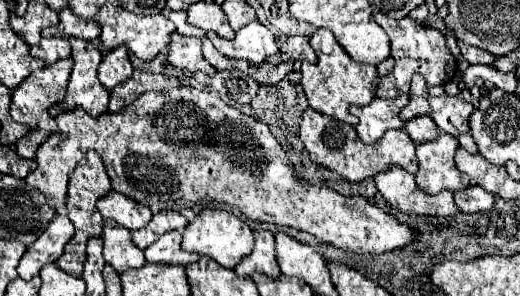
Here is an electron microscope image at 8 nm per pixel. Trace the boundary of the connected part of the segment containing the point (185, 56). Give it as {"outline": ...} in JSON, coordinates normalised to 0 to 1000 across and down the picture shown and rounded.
{"outline":[[[342,108],[327,122],[327,176],[323,176],[323,209],[354,243],[396,243],[408,257],[415,230],[400,216],[388,189],[388,135],[385,128],[362,128]]]}

